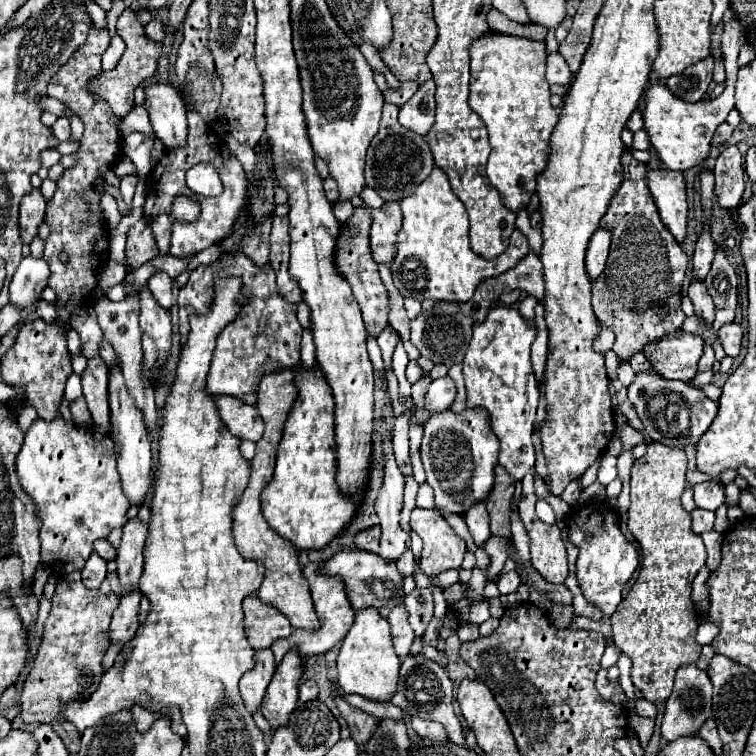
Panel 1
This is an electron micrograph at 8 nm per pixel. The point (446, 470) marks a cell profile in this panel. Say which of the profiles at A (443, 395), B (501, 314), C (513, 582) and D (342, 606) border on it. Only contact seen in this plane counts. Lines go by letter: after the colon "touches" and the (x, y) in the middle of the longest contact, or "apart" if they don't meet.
A: touches (439, 413)
B: touches (489, 427)
C: apart
D: apart

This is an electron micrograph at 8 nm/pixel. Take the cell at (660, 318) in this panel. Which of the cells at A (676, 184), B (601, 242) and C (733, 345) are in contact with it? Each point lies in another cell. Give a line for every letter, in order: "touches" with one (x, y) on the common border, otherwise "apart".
A: touches (658, 210)
B: touches (608, 251)
C: apart

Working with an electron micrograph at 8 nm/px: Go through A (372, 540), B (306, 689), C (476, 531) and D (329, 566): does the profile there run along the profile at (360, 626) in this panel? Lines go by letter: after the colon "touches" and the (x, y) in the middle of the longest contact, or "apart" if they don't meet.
A: apart
B: apart
C: apart
D: touches (368, 607)

